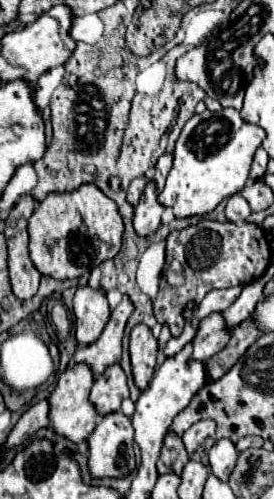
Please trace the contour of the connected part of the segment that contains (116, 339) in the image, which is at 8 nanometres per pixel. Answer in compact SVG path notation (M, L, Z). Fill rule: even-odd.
M128 295L122 297L120 305L112 311L108 325L104 327L102 335L90 343L90 345L80 345L74 353L76 363L88 363L94 371L94 375L98 375L100 371L104 371L104 367L108 367L108 363L116 363L122 355L122 335L124 335L124 327L128 317L132 315L134 305L130 301Z

